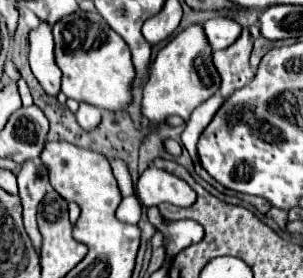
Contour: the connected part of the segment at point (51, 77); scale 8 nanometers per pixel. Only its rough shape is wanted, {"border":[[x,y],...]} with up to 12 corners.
{"border":[[51,24],[29,32],[29,64],[49,96],[57,96],[61,72],[55,64]]}

